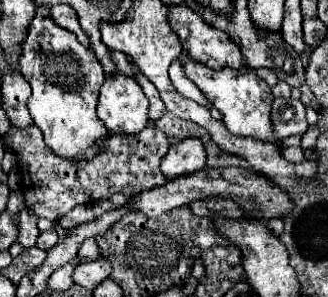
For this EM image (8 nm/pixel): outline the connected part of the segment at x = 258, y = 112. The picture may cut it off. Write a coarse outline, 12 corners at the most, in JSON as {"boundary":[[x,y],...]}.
{"boundary":[[182,69],[230,133],[274,141],[270,87],[256,71],[211,69]]}

